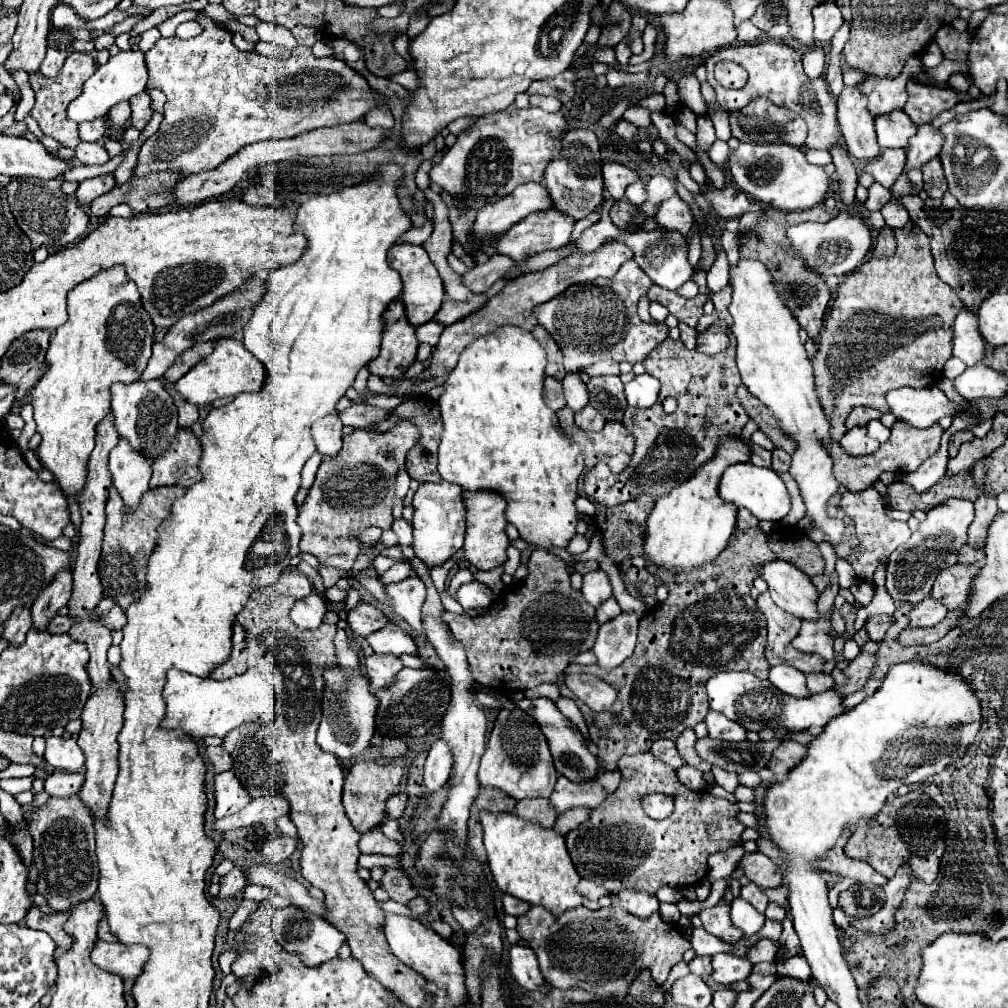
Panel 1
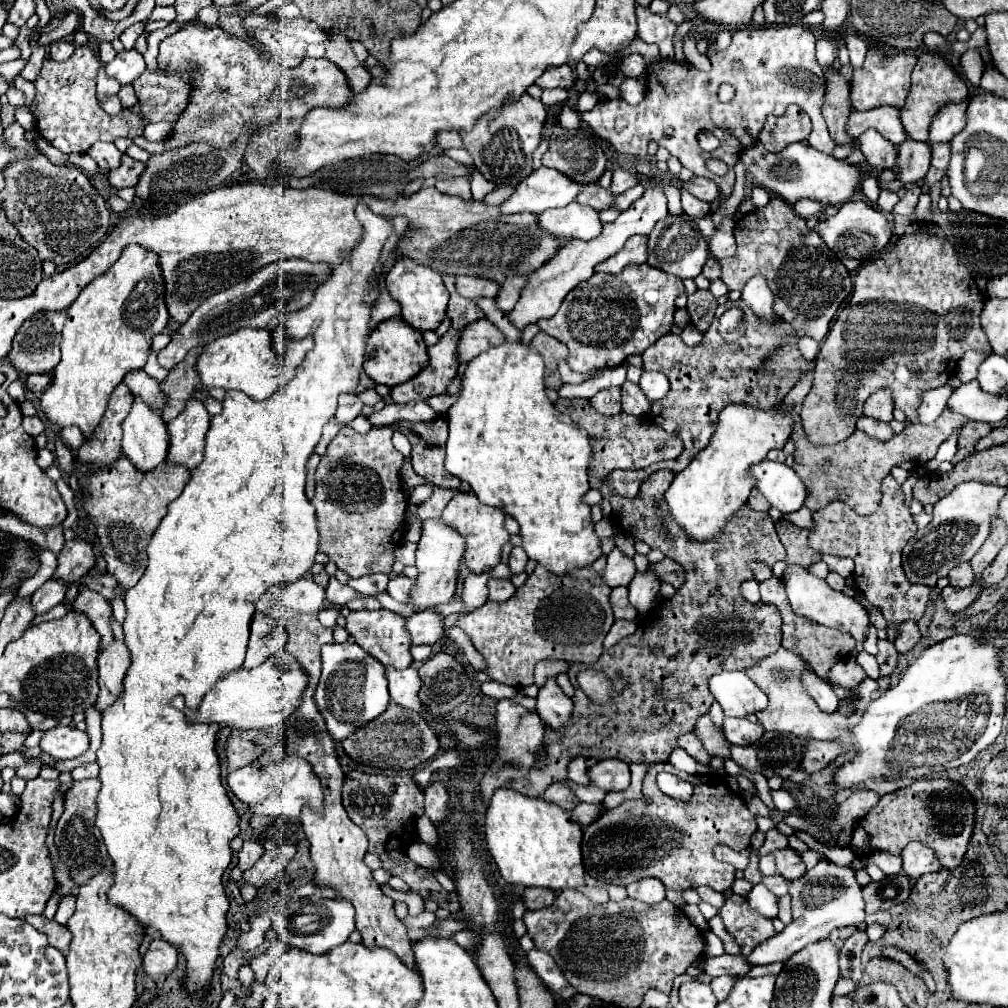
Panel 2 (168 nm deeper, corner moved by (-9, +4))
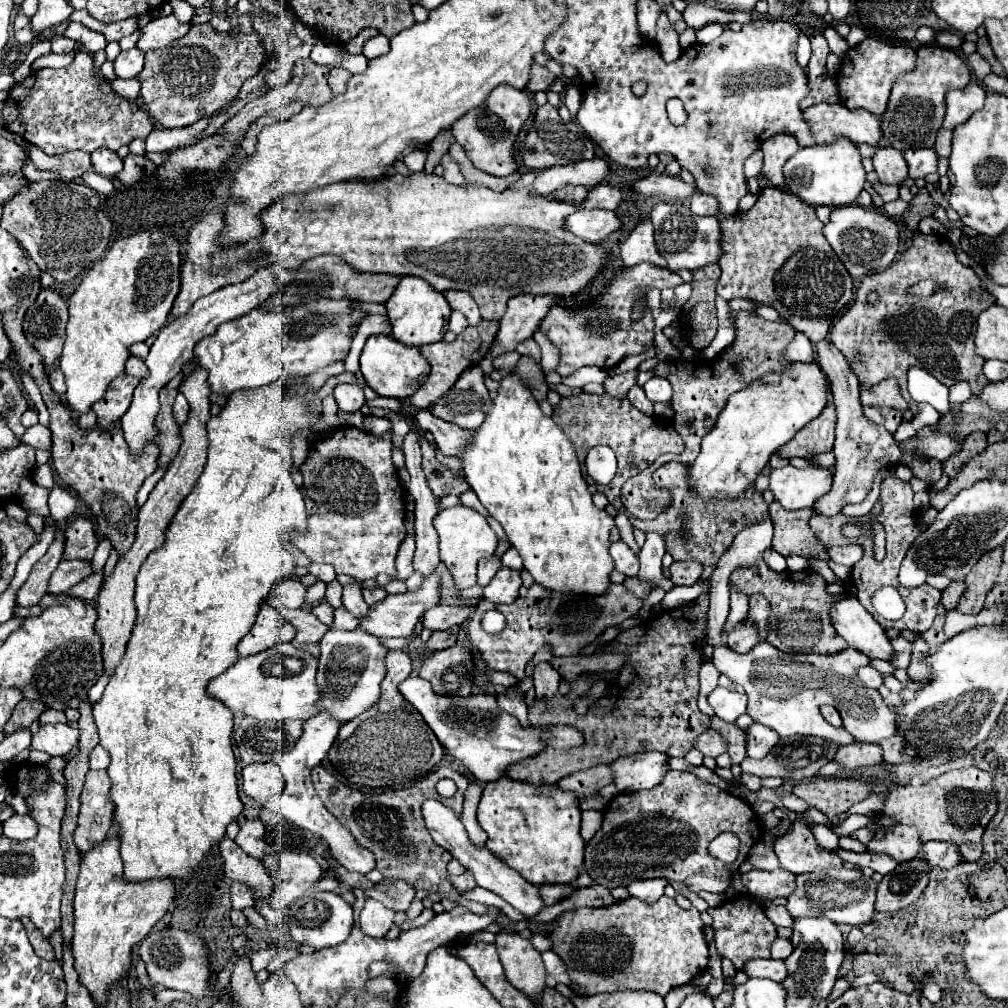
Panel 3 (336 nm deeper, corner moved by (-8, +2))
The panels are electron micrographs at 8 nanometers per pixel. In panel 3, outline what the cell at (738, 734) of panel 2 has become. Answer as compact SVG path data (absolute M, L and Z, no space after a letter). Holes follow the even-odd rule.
M751 724L747 728L747 756L749 758L763 758L767 752L779 742L779 734L773 728L763 724Z

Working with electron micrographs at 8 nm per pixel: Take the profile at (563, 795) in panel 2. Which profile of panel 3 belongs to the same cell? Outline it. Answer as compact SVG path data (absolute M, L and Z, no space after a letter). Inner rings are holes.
M599 764L595 768L587 768L587 770L579 770L573 772L571 776L559 780L559 788L561 790L573 790L577 796L583 794L595 794L599 792L603 786L611 784L615 776L611 776L611 768L607 764Z

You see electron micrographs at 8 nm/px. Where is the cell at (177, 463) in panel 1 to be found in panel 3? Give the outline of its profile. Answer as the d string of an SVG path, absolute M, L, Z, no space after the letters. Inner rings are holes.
M179 392L177 398L175 398L175 404L173 404L173 418L175 418L175 422L181 426L181 424L187 420L187 414L189 414L187 398Z

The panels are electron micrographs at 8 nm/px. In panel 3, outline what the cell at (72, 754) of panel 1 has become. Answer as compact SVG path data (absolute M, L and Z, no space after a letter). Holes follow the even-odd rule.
M41 724L33 734L33 748L49 756L65 756L79 742L79 730L69 724Z

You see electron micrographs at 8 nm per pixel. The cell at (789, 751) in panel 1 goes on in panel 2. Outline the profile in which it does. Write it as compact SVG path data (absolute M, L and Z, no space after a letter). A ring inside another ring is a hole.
M808 740L804 746L804 762L800 762L798 770L806 774L814 774L826 764L830 764L838 754L842 754L844 748L836 742L820 742L820 740Z

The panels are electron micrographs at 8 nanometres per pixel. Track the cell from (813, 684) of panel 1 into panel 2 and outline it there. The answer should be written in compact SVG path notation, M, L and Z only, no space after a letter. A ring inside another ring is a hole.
M854 658L840 660L838 664L832 666L832 670L830 670L830 674L828 674L830 684L840 686L840 688L854 688L854 686L858 686L864 678L866 678L866 672L862 670L862 666L860 666Z

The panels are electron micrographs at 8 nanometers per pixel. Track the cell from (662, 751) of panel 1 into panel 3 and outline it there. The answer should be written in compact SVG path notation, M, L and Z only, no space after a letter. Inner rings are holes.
M707 730L703 732L697 742L695 742L695 748L703 752L703 756L713 756L717 758L719 754L723 754L727 750L727 740L723 740L723 736L719 736L719 732L715 730Z

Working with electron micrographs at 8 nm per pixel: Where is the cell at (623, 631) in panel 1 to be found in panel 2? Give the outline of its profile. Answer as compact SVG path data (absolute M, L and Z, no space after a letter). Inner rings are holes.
M652 570L646 574L636 574L628 586L628 600L638 610L638 618L644 618L654 606L654 598L660 590L660 580Z

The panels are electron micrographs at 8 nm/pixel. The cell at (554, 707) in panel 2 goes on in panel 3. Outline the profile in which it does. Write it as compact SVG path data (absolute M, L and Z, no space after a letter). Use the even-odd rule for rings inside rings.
M539 662L533 668L533 682L537 690L537 698L553 698L559 688L561 676L549 662Z

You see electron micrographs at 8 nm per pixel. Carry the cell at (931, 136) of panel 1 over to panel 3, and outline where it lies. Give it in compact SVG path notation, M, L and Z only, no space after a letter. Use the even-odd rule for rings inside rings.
M969 82L967 88L947 92L947 114L943 120L943 128L955 128L963 124L973 112L983 108L987 92L981 88L979 82Z

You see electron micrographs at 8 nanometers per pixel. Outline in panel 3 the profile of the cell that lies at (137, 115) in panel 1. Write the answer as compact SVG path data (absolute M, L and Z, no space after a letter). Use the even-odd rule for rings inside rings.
M193 24L187 36L175 44L145 54L145 68L139 74L145 110L165 128L191 126L193 122L209 118L223 106L231 104L243 82L253 78L265 62L265 48L257 34L231 38L225 32L215 32L209 24Z

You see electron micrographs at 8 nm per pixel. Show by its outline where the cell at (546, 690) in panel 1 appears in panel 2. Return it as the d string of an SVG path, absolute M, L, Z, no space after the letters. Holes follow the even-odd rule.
M542 660L536 664L536 686L542 688L548 678L556 678L560 672L566 672L568 666L570 664L564 660Z

